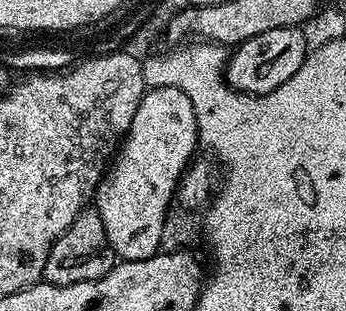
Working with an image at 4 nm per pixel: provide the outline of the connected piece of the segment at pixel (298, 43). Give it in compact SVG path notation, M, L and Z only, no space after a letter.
M280 27L236 44L234 51L237 52L228 56L225 69L229 86L243 92L244 95L266 95L279 89L279 85L295 77L295 73L299 73L299 65L303 65L307 54L303 32L301 27Z

